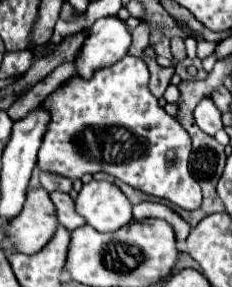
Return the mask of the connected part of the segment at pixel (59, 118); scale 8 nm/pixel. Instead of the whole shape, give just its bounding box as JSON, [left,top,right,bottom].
[36,55,202,211]

